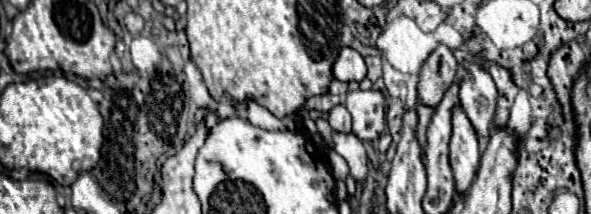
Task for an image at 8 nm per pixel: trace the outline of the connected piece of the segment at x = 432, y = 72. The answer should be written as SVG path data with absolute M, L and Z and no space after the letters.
M440 44L426 64L422 66L420 72L420 82L418 82L418 100L422 104L428 104L436 108L444 96L444 92L450 88L450 84L456 78L456 58L452 50L444 44Z

